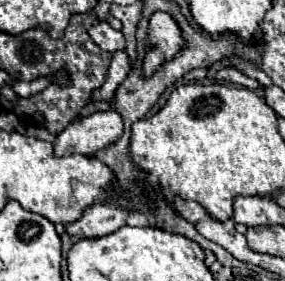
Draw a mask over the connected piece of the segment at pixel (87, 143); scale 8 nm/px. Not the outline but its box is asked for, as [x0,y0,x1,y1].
[54,102,124,156]

